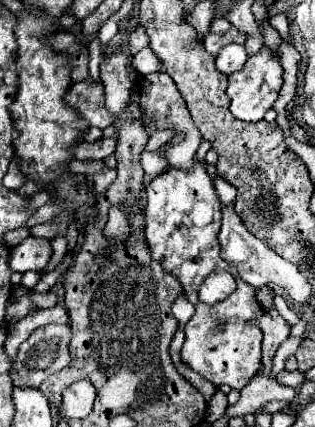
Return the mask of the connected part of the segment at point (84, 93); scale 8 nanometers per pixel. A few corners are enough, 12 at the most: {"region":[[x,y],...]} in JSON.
{"region":[[101,81],[73,83],[67,105],[91,127],[105,129],[113,115]]}

